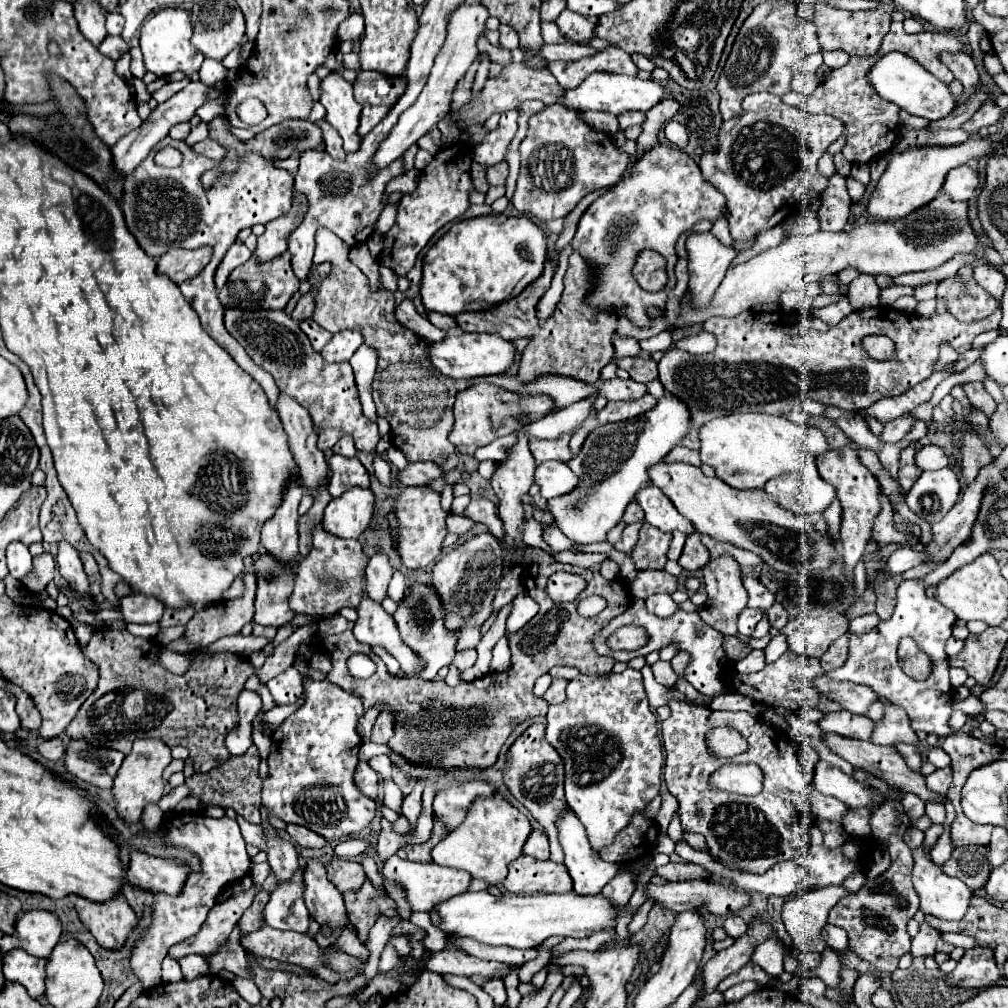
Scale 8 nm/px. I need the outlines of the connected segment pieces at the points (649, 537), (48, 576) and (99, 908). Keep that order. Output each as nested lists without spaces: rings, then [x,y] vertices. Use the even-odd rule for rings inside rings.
[[[644,522],[644,526],[640,528],[638,542],[630,552],[636,562],[636,568],[638,570],[662,570],[668,560],[666,552],[668,552],[670,542],[672,542],[670,532],[662,532]],[[650,560],[652,564],[658,564],[658,566],[650,566]]]
[[[44,552],[44,554],[40,554],[40,556],[34,558],[34,568],[32,568],[32,572],[22,580],[22,584],[24,584],[30,592],[40,592],[40,590],[46,588],[46,584],[54,578],[54,570],[56,570],[56,564],[54,564],[52,554]]]
[[[122,892],[108,902],[92,902],[76,896],[76,912],[102,948],[120,948],[130,928],[136,926],[136,914]]]

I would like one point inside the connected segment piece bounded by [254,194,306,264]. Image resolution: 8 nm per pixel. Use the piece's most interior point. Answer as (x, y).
(273, 242)

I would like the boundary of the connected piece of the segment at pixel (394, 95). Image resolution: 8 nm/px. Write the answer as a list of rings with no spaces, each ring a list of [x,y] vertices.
[[[360,72],[354,82],[354,98],[362,104],[358,134],[368,134],[402,96],[406,80],[390,78],[378,72]]]

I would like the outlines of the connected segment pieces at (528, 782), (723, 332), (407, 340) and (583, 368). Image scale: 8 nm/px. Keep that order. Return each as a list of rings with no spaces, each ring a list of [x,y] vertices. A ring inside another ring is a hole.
[[[532,722],[530,728],[526,728],[510,746],[506,754],[506,766],[504,766],[504,784],[510,790],[510,794],[518,802],[522,802],[530,810],[530,814],[544,826],[544,830],[548,832],[548,840],[550,840],[550,852],[552,852],[550,860],[562,864],[564,852],[558,844],[554,820],[560,810],[568,808],[568,804],[564,802],[564,764],[558,752],[546,742],[544,724]]]
[[[880,306],[852,312],[836,326],[814,318],[812,314],[748,310],[734,318],[722,316],[706,320],[704,330],[716,334],[716,350],[696,356],[680,348],[670,348],[658,364],[658,378],[668,392],[688,404],[692,432],[682,442],[686,448],[698,450],[698,428],[708,420],[734,412],[766,412],[780,416],[788,406],[800,400],[800,392],[812,400],[848,412],[864,410],[886,396],[898,396],[934,372],[940,342],[950,342],[962,354],[970,350],[970,344],[978,334],[998,326],[998,310],[984,320],[964,324],[948,312],[920,318],[916,314],[904,314]],[[868,334],[884,334],[892,338],[896,344],[896,358],[892,362],[870,360],[862,350],[862,338]],[[828,348],[840,348],[834,350],[834,360],[830,358],[830,362]]]
[[[326,228],[318,230],[314,264],[330,260],[332,274],[320,286],[320,292],[316,296],[316,310],[312,318],[326,330],[328,328],[358,330],[364,338],[364,344],[376,348],[378,352],[378,372],[380,372],[380,366],[398,364],[400,360],[412,360],[412,364],[418,364],[418,368],[430,366],[428,356],[426,356],[426,342],[396,322],[394,318],[396,302],[394,302],[392,292],[390,290],[372,292],[366,276],[348,260],[348,254],[350,254],[350,248],[346,248],[346,244],[342,244],[342,240],[334,236],[334,232]]]
[[[576,252],[570,254],[564,286],[564,294],[554,314],[542,322],[538,334],[532,336],[530,344],[522,352],[518,368],[518,378],[522,382],[530,382],[540,374],[562,374],[594,384],[600,378],[600,370],[614,356],[612,338],[618,320],[612,312],[604,312],[603,308],[588,308],[584,304],[584,296],[590,288],[590,268],[586,268],[586,262]]]

